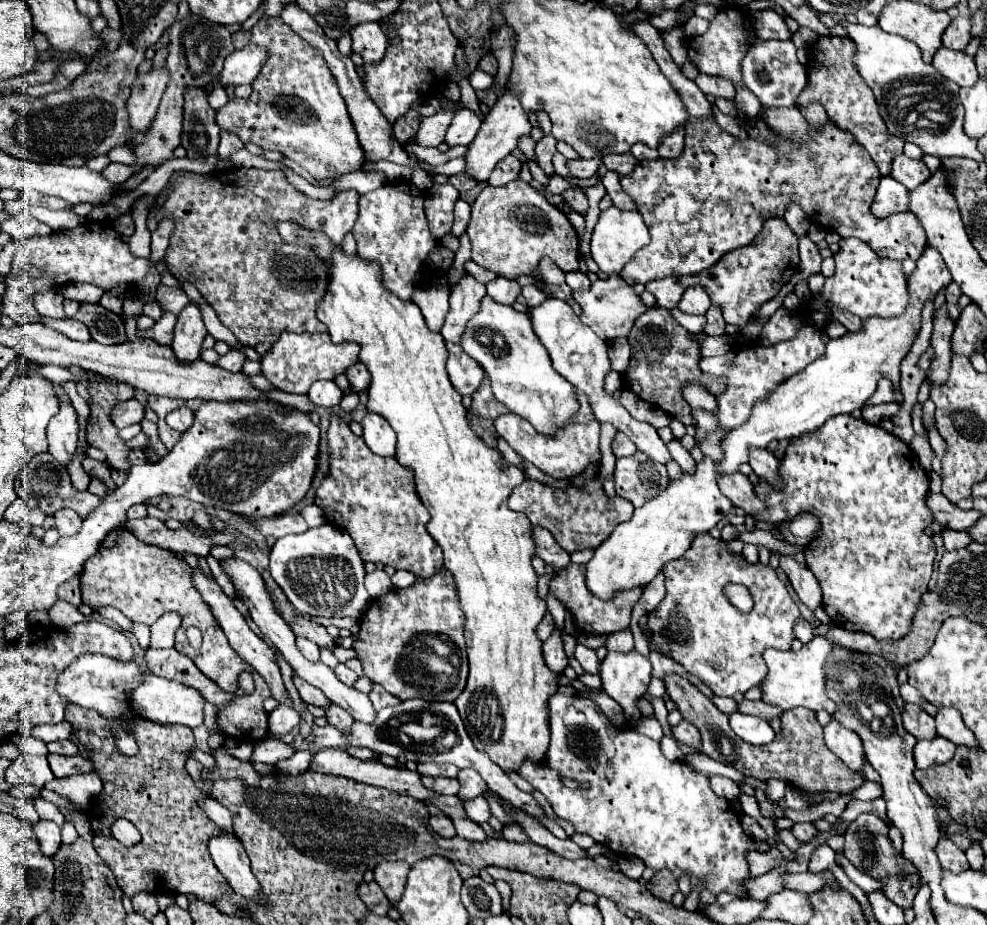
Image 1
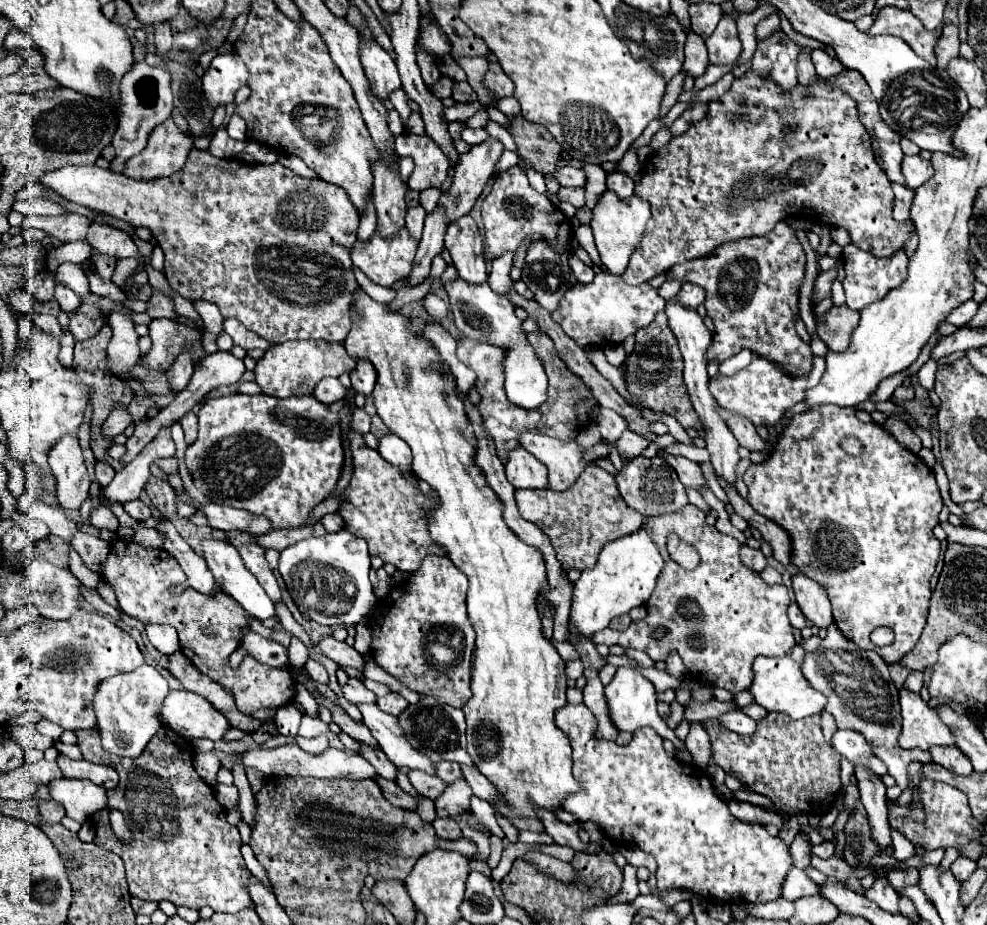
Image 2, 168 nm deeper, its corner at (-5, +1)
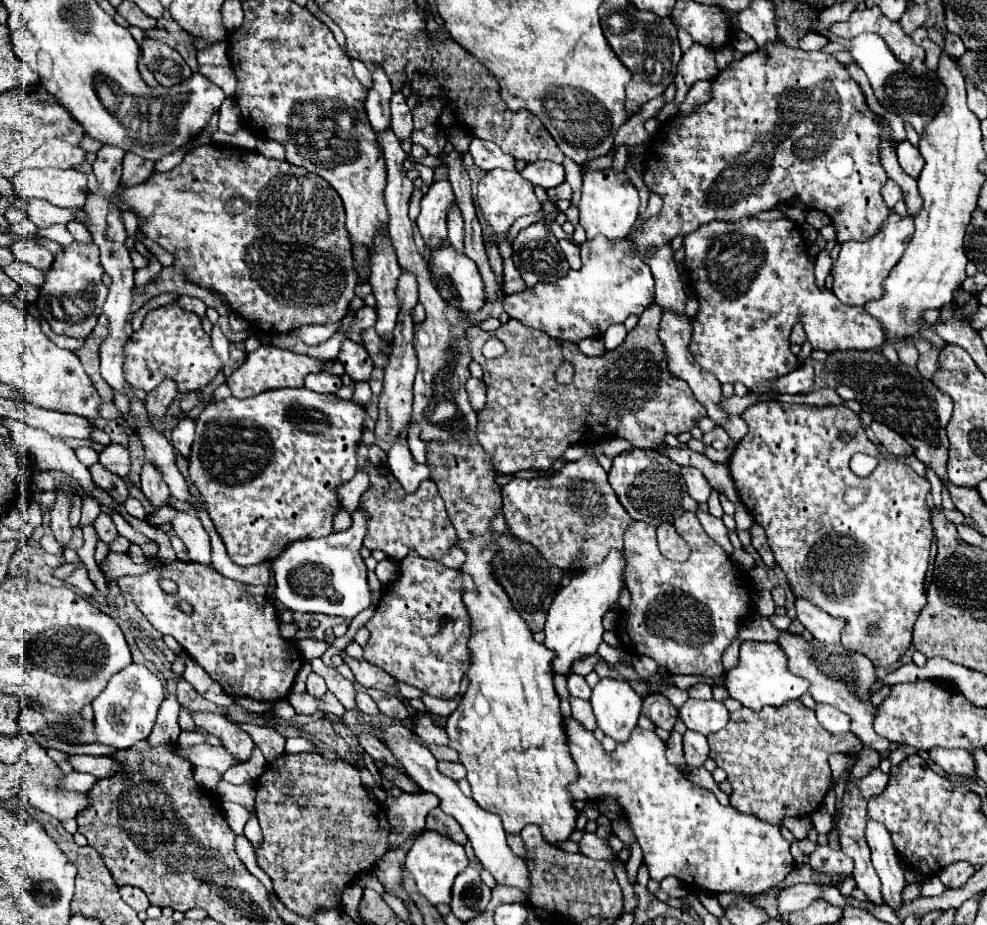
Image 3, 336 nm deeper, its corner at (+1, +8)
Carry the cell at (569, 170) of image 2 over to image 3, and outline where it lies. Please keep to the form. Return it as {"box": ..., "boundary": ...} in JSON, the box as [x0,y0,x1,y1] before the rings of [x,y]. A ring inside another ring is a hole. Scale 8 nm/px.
{"box":[521,161,565,189],"boundary":[[[533,161],[527,163],[527,167],[521,171],[521,177],[543,189],[553,189],[565,181],[565,171],[563,165],[551,161]]]}

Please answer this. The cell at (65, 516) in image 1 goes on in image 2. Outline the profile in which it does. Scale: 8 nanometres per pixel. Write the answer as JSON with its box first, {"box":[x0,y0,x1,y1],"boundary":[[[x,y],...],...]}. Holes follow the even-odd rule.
{"box":[71,530,109,572],"boundary":[[[83,530],[75,532],[75,536],[71,538],[71,546],[83,558],[85,566],[93,572],[99,572],[99,564],[107,558],[107,552],[109,552],[107,542],[103,542],[101,538],[97,538],[89,532],[83,532]]]}

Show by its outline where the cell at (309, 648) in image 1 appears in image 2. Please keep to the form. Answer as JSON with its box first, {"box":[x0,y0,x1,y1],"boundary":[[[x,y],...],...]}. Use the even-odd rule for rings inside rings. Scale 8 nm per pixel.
{"box":[305,658,327,684],"boundary":[[[309,658],[307,664],[305,664],[305,670],[309,672],[309,676],[311,676],[313,680],[317,680],[317,682],[321,682],[321,684],[327,684],[327,672],[325,672],[323,664],[319,664],[317,660]]]}

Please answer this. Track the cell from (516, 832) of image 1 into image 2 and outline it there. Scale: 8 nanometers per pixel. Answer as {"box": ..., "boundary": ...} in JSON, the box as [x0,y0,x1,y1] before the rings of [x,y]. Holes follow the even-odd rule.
{"box":[470,795,505,839],"boundary":[[[473,795],[471,797],[470,808],[471,811],[481,820],[481,822],[490,829],[493,835],[496,835],[501,839],[505,837],[504,832],[498,825],[494,816],[493,807],[487,801]]]}

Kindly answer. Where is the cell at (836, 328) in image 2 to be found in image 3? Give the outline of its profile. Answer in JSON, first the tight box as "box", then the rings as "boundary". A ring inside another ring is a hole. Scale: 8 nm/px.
{"box":[683,219,885,395],"boundary":[[[741,219],[741,221],[711,221],[689,233],[683,241],[685,271],[691,293],[699,301],[699,311],[693,321],[693,341],[689,351],[703,369],[711,371],[721,383],[743,383],[751,393],[777,395],[769,387],[771,381],[799,367],[797,355],[789,349],[789,333],[795,323],[803,323],[807,340],[813,349],[877,349],[885,343],[881,321],[871,317],[863,307],[843,305],[833,291],[819,289],[813,275],[813,261],[807,255],[807,243],[801,229],[793,221],[775,219]]]}

